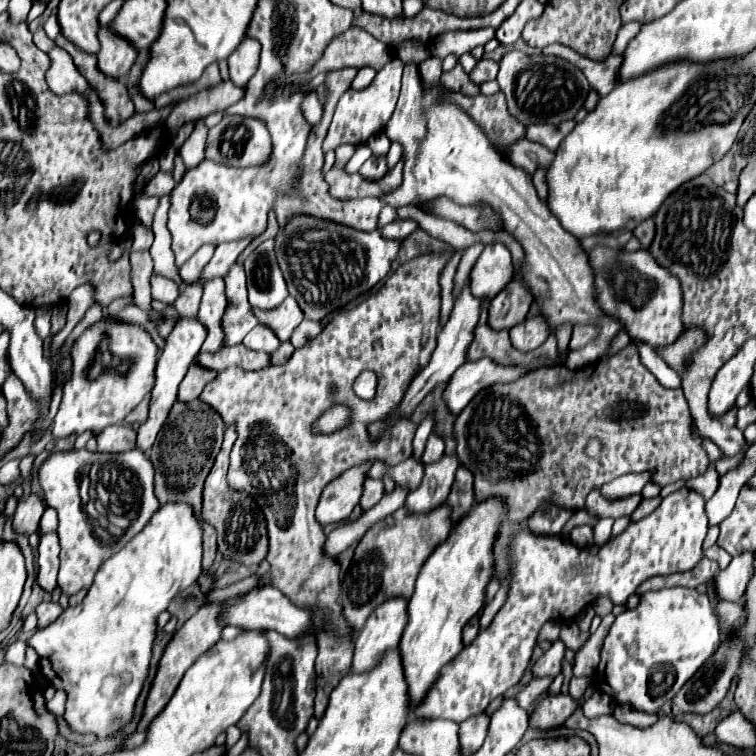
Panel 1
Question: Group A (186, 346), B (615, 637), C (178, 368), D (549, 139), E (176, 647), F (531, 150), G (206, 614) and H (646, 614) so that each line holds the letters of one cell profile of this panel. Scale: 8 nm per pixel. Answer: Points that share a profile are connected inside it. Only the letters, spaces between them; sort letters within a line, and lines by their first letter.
A C
B H
D
E G
F

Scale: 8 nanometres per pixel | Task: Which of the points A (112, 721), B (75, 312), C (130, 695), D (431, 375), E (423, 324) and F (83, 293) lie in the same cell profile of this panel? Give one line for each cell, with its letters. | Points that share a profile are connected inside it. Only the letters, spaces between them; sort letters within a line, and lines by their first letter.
A C
B F
D
E

